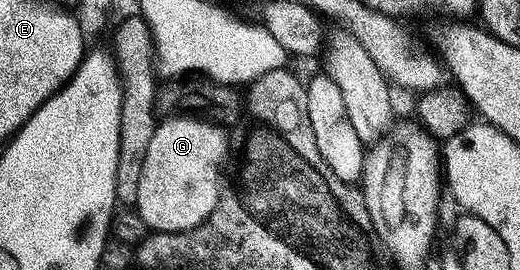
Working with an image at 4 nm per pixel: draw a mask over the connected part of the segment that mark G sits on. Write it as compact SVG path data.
M203 116L164 117L149 140L134 205L148 231L172 234L205 221L219 199L219 173L224 173L228 158L229 134L222 125Z

